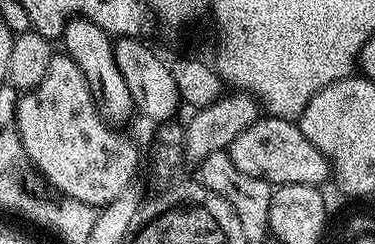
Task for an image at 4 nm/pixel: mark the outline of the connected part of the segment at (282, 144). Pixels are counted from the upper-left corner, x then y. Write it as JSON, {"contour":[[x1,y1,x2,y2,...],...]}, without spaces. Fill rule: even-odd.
{"contour":[[261,116,234,143,227,147,230,163,242,171,242,175,250,175,254,179,262,179,269,185,314,185,323,186,324,180,329,180,330,166,326,155,302,135,299,124,286,117]]}

